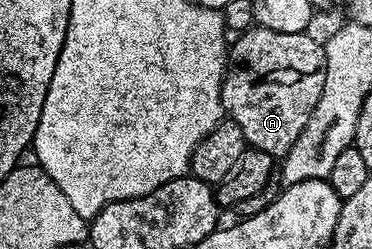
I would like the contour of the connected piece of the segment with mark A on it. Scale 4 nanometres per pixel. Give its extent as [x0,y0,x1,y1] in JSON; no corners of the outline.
[223,26,325,158]

